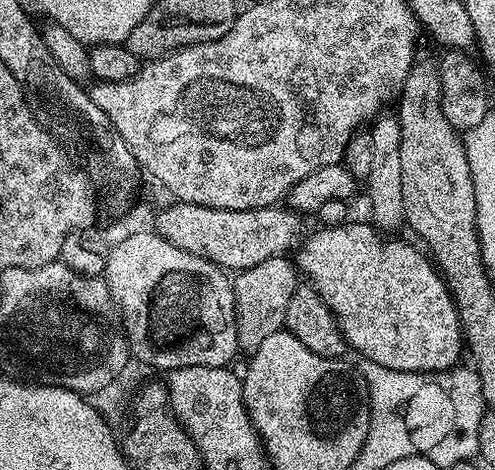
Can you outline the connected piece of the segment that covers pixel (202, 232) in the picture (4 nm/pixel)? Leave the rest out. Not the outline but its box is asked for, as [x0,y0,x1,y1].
[154,203,301,271]

